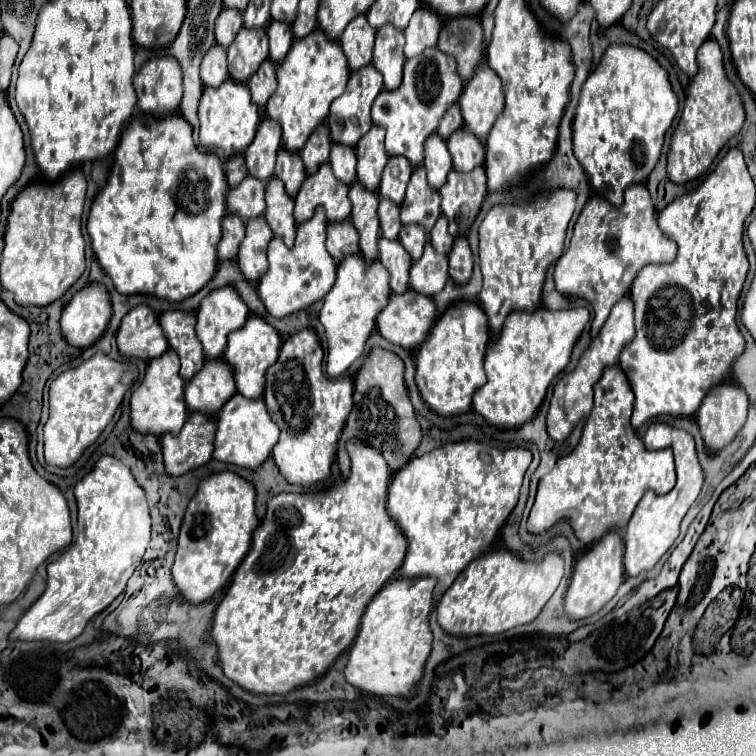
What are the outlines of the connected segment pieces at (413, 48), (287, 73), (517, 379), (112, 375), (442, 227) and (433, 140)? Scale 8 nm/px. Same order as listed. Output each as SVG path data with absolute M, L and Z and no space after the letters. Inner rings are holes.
M420 6L414 12L408 28L404 30L404 34L406 34L406 46L404 46L406 58L412 58L412 56L424 52L426 48L436 46L436 38L438 38L440 28L442 28L440 16L434 10Z
M314 30L306 38L294 40L292 50L286 54L284 62L276 68L278 88L266 104L266 114L280 122L284 148L296 152L308 140L308 134L326 120L330 104L344 92L350 68L336 40L330 40L322 30Z
M542 304L534 312L510 312L500 336L488 344L484 370L488 382L474 392L472 408L498 428L520 428L542 404L550 382L564 370L570 352L590 314L586 308L546 310Z
M96 352L80 366L62 372L50 384L50 418L44 426L46 462L60 468L72 466L108 426L134 378L136 378L134 364L116 362L102 352Z
M440 216L430 232L430 242L432 246L438 250L438 254L448 254L454 242L454 236L450 236L448 232L448 220L444 216Z
M436 132L428 136L428 142L424 142L424 168L428 172L428 184L434 190L438 190L446 182L446 176L452 170L446 142Z

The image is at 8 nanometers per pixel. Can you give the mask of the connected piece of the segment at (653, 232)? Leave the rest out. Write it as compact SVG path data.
M632 184L626 188L626 196L624 196L624 204L620 208L610 206L604 198L594 196L586 202L580 218L574 224L574 234L570 240L568 250L562 254L562 258L556 262L556 270L554 270L554 282L556 282L556 290L568 296L580 296L586 298L592 306L594 306L594 320L592 320L592 336L596 336L600 332L600 328L604 326L612 306L630 292L632 280L636 278L636 274L646 266L646 264L668 264L676 258L676 250L678 246L664 236L664 232L658 228L656 224L656 210L652 206L650 200L650 192L644 184Z

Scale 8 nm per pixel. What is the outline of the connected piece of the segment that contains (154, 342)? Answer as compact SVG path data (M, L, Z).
M138 304L122 318L116 342L120 354L136 356L142 360L158 358L168 350L158 316L146 304Z

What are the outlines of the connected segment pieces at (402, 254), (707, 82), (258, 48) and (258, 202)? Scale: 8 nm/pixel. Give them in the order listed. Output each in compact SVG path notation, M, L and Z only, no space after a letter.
M380 236L378 252L380 252L378 260L390 274L392 292L402 294L404 290L408 290L408 270L410 270L412 258L404 250L404 246L400 246L398 240L386 240L384 236Z
M710 38L698 48L698 68L698 74L690 82L682 118L672 134L668 152L668 178L676 184L686 184L702 176L710 168L720 148L734 138L744 124L744 104L724 72L722 50L716 40Z
M242 28L228 46L228 72L234 80L246 82L268 58L266 28Z
M246 176L244 182L240 182L240 186L232 188L228 192L228 202L226 202L228 212L240 214L240 218L244 218L244 220L260 216L266 210L264 190L266 190L266 182Z

